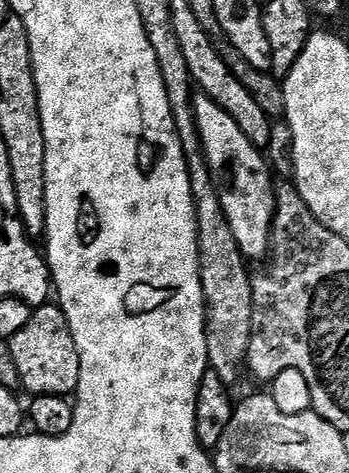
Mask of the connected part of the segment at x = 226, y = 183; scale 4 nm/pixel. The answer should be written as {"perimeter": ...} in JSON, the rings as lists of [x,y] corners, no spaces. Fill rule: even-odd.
{"perimeter":[[[200,93],[194,94],[193,108],[199,137],[205,150],[205,160],[213,175],[213,184],[217,186],[223,213],[227,213],[227,225],[231,225],[231,233],[235,233],[235,241],[239,241],[239,249],[246,260],[264,260],[269,254],[269,238],[273,232],[274,172],[266,156],[258,147],[251,145],[243,129],[235,125],[231,113],[219,109],[219,105],[211,101],[211,97]]]}

